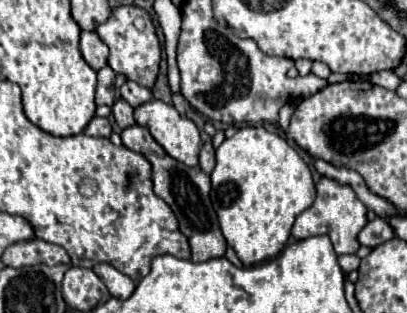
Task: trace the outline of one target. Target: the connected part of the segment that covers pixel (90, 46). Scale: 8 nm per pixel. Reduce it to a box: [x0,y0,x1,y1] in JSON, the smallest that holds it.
[81,32,109,70]

